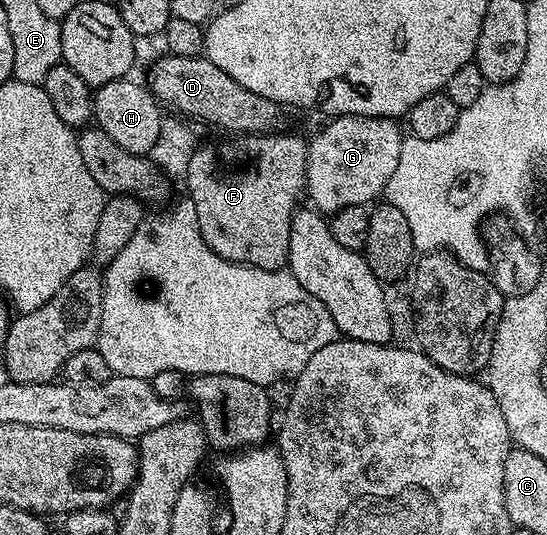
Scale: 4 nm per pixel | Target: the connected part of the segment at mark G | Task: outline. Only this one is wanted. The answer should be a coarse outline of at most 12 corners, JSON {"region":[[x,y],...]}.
{"region":[[342,114],[308,139],[320,213],[380,199],[399,165],[391,118]]}

